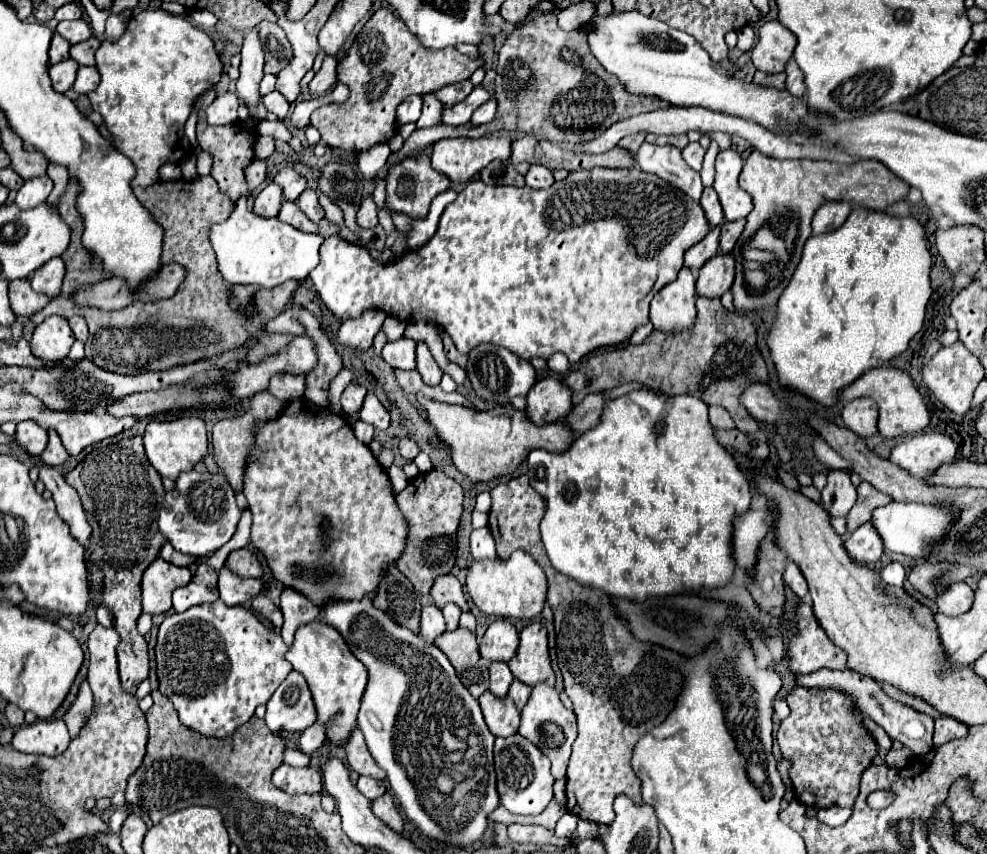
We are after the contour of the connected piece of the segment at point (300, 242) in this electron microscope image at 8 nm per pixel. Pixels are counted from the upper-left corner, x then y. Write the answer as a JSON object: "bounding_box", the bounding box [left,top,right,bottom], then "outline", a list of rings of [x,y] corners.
{"bounding_box":[210,198,324,288],"outline":[[[240,198],[228,222],[220,222],[210,228],[210,242],[218,258],[218,270],[226,282],[274,288],[290,278],[304,280],[310,274],[310,270],[318,264],[318,250],[324,236],[296,230],[278,218],[262,218],[248,212],[246,198]]]}

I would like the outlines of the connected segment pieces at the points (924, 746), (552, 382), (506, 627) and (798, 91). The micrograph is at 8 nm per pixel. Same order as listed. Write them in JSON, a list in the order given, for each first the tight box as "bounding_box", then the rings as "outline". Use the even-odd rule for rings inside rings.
[{"bounding_box":[796,668,934,754],"outline":[[[820,668],[818,672],[812,672],[812,674],[806,674],[806,676],[798,676],[796,678],[798,686],[824,686],[824,688],[834,688],[834,690],[840,690],[842,694],[850,694],[850,698],[856,702],[856,706],[866,712],[878,726],[882,726],[886,730],[886,734],[892,738],[892,740],[900,740],[906,748],[910,748],[914,754],[926,754],[928,750],[934,748],[932,744],[932,732],[934,732],[934,720],[906,704],[900,704],[900,702],[894,702],[890,696],[886,696],[878,684],[868,678],[868,676],[862,676],[862,674],[856,674],[852,670],[830,670],[830,668]],[[912,730],[924,730],[924,734],[910,734]]]},{"bounding_box":[526,378,572,426],"outline":[[[556,378],[538,380],[526,396],[528,418],[544,426],[544,422],[556,422],[570,414],[572,410],[572,390]]]},{"bounding_box":[480,618,518,662],"outline":[[[504,618],[492,622],[480,642],[480,656],[488,662],[508,662],[518,650],[518,630]]]},{"bounding_box":[786,58,806,98],"outline":[[[790,58],[790,60],[788,60],[788,64],[786,64],[786,76],[788,76],[788,78],[786,78],[786,90],[788,90],[792,96],[802,98],[802,96],[804,96],[806,86],[804,86],[802,72],[800,72],[798,64],[794,62],[794,58]]]}]

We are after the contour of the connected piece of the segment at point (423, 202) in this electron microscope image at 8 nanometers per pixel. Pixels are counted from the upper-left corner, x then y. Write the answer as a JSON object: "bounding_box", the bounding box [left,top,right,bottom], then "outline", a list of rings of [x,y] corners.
{"bounding_box":[386,154,450,218],"outline":[[[426,154],[410,156],[410,158],[402,160],[398,166],[394,166],[388,172],[386,180],[388,180],[388,184],[386,184],[386,204],[388,204],[388,208],[404,212],[404,214],[408,214],[412,218],[422,218],[428,212],[432,198],[436,194],[440,194],[440,192],[444,192],[444,190],[450,188],[448,176],[436,172],[430,166],[430,158]]]}

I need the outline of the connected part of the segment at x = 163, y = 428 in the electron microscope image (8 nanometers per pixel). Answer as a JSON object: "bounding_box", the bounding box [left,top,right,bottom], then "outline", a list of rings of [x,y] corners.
{"bounding_box":[144,416,208,480],"outline":[[[184,416],[172,422],[150,422],[144,432],[144,448],[150,464],[160,472],[160,476],[176,480],[180,472],[192,470],[194,464],[198,464],[206,452],[208,452],[208,434],[204,420],[194,416]]]}

